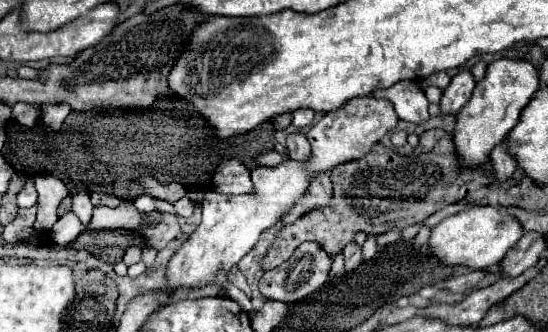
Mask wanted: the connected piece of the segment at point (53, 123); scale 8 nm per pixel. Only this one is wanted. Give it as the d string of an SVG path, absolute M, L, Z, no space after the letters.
M50 104L50 106L42 108L42 120L52 130L58 130L62 126L64 118L68 116L68 112L70 112L70 106L66 106L66 104Z

